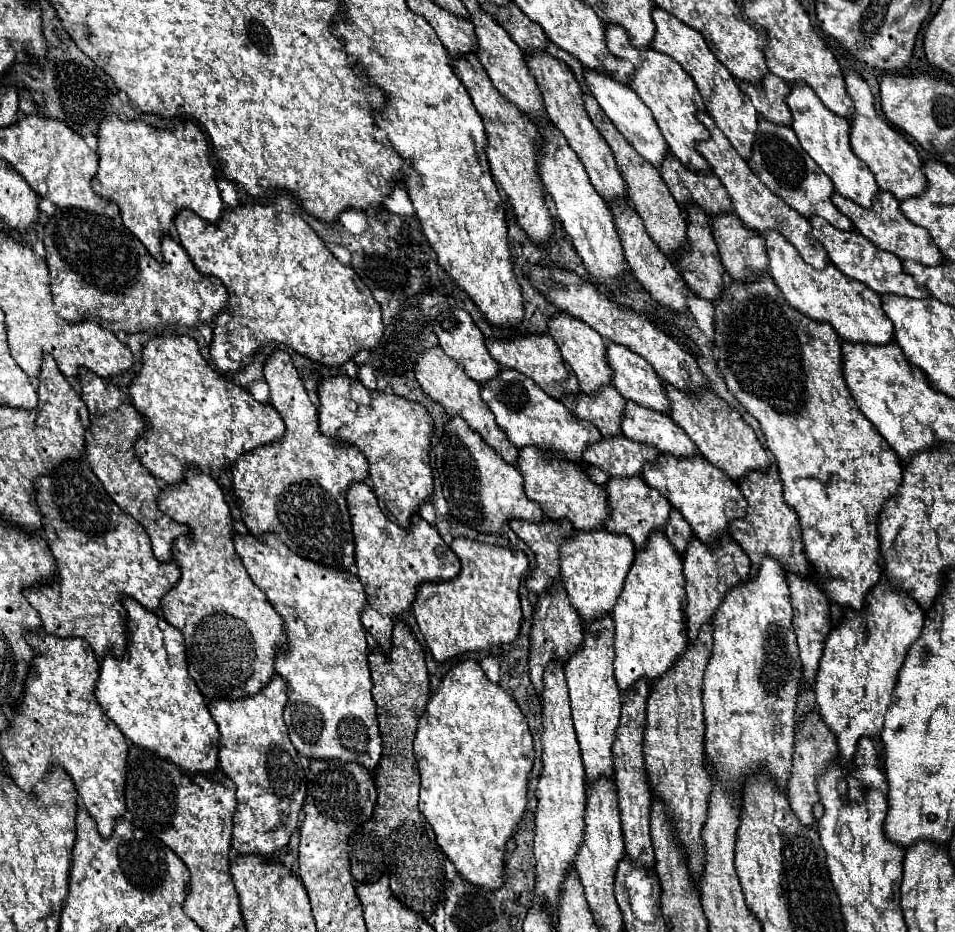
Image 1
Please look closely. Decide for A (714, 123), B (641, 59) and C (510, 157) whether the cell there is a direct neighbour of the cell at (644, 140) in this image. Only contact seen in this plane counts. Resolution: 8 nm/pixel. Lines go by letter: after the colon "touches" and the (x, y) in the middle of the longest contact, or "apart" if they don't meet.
A: apart
B: touches (652, 115)
C: apart

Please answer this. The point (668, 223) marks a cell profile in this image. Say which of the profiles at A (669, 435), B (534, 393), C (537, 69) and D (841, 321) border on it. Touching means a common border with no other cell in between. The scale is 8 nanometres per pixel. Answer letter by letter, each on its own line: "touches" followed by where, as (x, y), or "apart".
A: apart
B: apart
C: touches (607, 143)
D: apart

